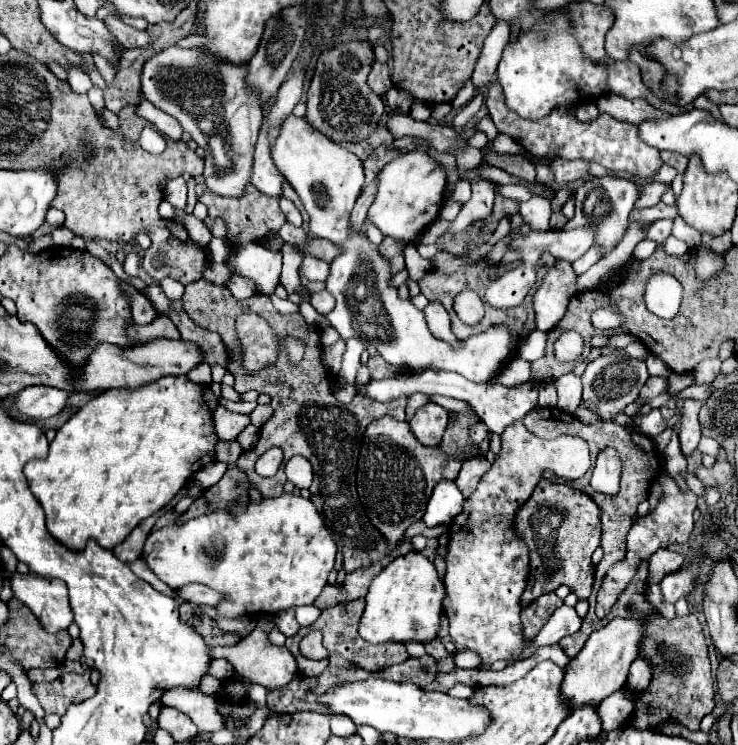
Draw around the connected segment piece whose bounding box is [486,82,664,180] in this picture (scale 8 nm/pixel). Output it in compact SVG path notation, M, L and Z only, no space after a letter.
M500 82L490 84L488 96L486 96L486 106L490 110L490 116L492 116L498 132L512 136L526 152L534 154L536 158L594 160L612 172L626 172L626 174L640 178L640 180L654 178L656 172L664 164L660 160L660 152L656 148L650 148L648 144L644 144L638 138L638 128L634 124L620 122L608 114L600 114L594 122L580 122L572 108L560 106L536 122L524 120L522 116L516 116L516 112L506 108Z

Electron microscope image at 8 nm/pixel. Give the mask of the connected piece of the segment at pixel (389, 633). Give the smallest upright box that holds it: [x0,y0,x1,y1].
[360,552,444,644]

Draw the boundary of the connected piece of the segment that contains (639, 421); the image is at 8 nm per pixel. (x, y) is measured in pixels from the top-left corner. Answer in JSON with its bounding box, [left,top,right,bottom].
[632,410,666,438]

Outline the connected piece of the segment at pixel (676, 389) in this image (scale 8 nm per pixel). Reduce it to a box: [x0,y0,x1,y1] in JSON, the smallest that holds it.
[668,372,696,395]

